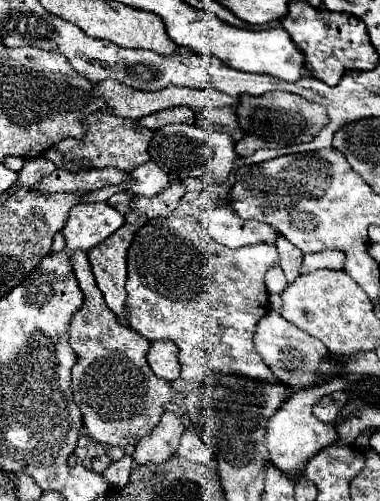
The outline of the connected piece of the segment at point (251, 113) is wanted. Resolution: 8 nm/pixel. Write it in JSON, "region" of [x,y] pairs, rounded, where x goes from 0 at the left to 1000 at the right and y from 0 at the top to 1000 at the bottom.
{"region":[[[705,184],[695,192],[632,192],[621,212],[626,244],[642,259],[642,275],[621,283],[626,311],[658,311],[679,295],[742,295],[753,287],[795,287],[821,279],[847,251],[863,248],[858,216],[811,204],[768,184]]]}

